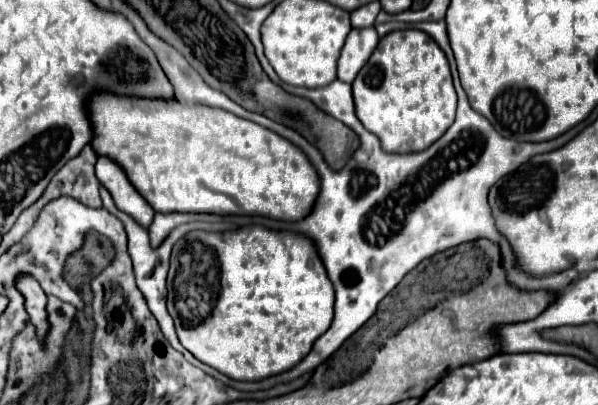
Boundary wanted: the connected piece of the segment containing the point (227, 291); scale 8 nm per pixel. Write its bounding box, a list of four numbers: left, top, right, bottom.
[167,224,335,380]

